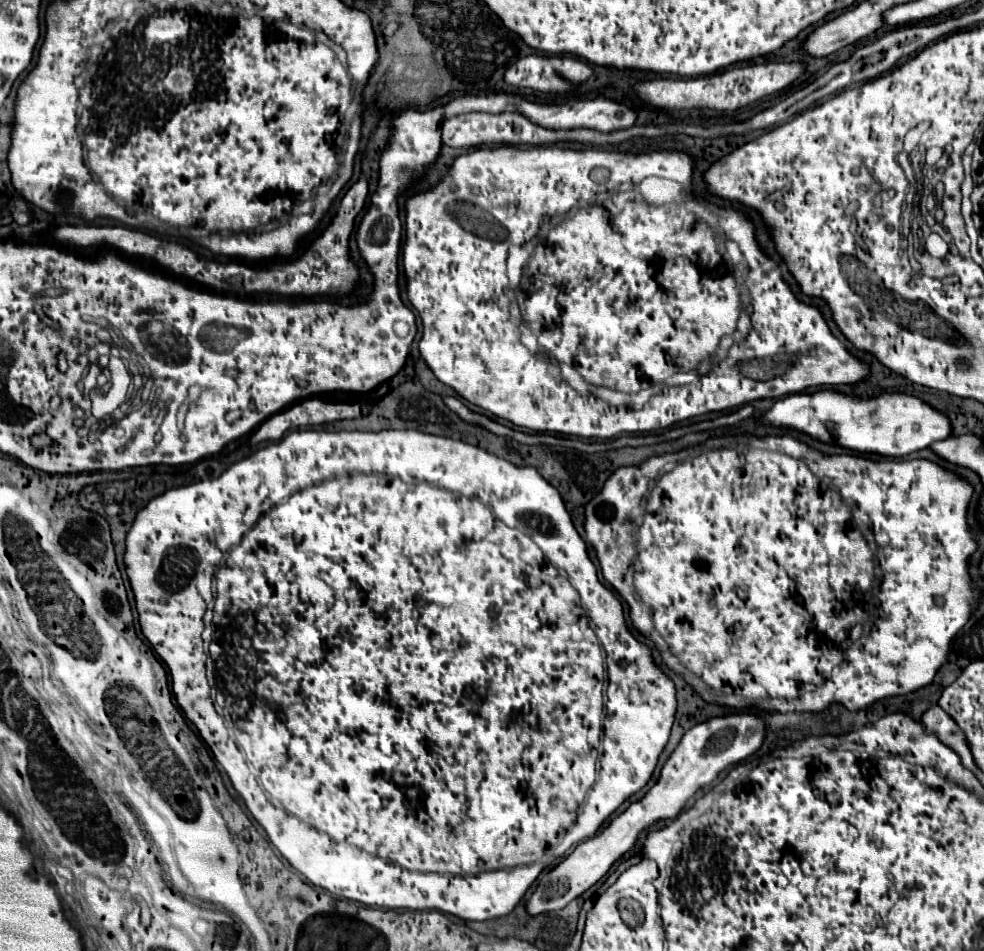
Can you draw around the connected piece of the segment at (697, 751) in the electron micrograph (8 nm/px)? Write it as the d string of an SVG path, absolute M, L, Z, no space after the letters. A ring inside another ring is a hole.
M732 713L724 717L712 717L704 723L694 725L690 731L684 733L680 739L680 745L674 749L674 753L664 763L658 781L652 785L652 789L636 803L632 803L624 813L616 815L606 829L602 829L598 835L582 841L566 859L562 859L554 869L548 873L542 873L538 877L538 885L532 893L532 897L526 901L526 913L530 917L536 917L540 913L550 913L564 909L570 901L580 897L586 889L590 889L600 877L608 873L614 861L618 861L638 839L640 831L654 825L662 819L674 819L678 811L682 811L684 803L704 785L712 783L720 771L726 767L732 767L758 751L762 747L762 741L766 737L764 719L758 713ZM750 729L756 729L756 733L748 735Z

